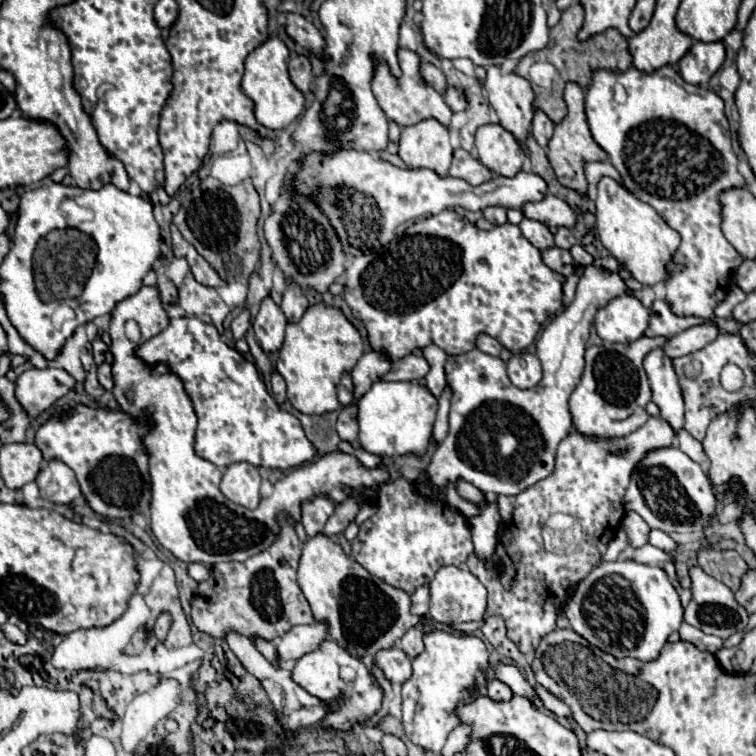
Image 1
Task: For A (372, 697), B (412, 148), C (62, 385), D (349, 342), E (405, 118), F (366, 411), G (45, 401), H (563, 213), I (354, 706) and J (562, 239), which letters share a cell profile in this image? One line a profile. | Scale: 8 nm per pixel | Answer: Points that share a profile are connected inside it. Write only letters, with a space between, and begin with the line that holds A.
A I
B
C G
D
E
F
H
J

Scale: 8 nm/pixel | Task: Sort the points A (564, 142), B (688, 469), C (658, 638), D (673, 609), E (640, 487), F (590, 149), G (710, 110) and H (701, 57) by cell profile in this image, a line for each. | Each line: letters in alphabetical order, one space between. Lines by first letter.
A F
B E
C D
G
H

